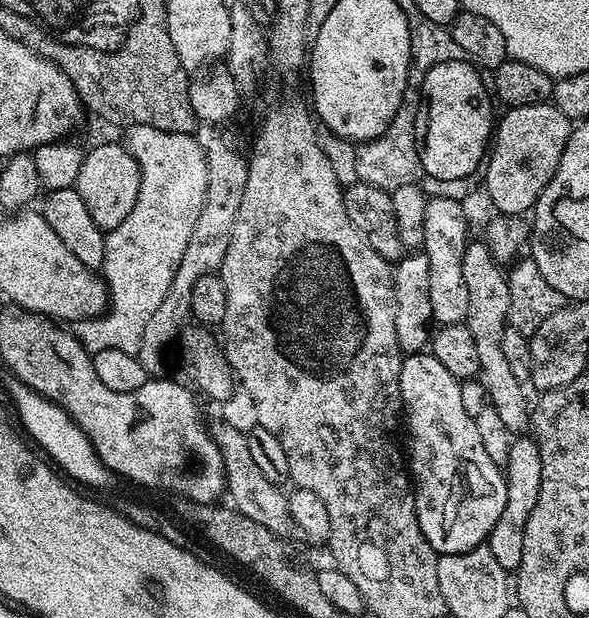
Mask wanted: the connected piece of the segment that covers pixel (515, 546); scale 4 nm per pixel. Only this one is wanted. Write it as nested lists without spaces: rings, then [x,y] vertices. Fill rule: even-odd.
[[[525,438],[514,439],[505,472],[507,506],[503,506],[503,514],[499,514],[499,522],[495,522],[487,541],[491,554],[495,554],[495,562],[499,562],[499,566],[503,566],[507,574],[516,573],[517,567],[521,564],[527,518],[531,518],[531,510],[535,510],[535,502],[539,498],[539,486],[543,478],[543,462],[539,458],[539,446],[536,440],[521,439]]]

